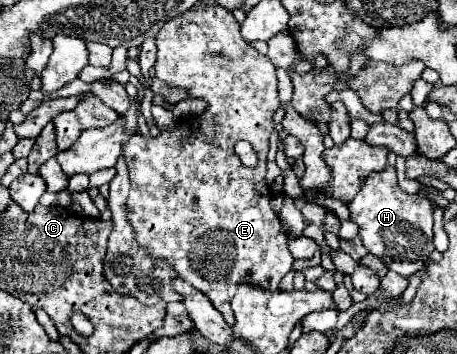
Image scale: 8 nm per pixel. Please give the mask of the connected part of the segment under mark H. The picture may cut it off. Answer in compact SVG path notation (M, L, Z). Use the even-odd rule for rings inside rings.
M387 166L383 172L371 172L363 178L363 184L355 198L349 204L351 220L359 226L359 236L363 246L377 256L389 270L411 276L421 270L429 254L435 250L433 246L433 204L425 196L407 194L397 184L395 166Z

